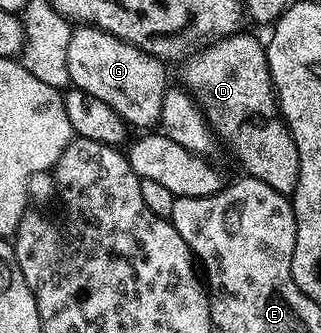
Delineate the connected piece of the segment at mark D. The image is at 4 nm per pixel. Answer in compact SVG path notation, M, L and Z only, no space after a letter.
M245 34L214 38L205 45L210 47L184 56L179 83L197 104L210 132L216 138L218 135L241 162L245 170L242 172L289 197L297 188L299 153L289 126L279 114L277 92L273 90L262 40L260 43L255 36Z

